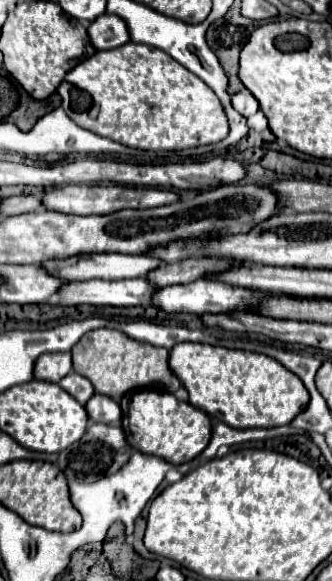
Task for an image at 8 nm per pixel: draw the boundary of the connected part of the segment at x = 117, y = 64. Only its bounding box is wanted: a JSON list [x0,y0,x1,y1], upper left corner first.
[58,41,230,151]

